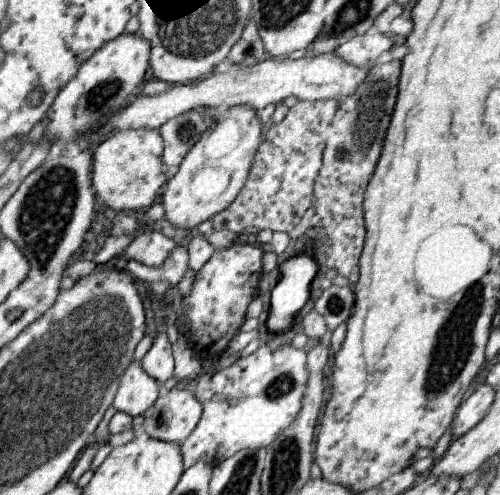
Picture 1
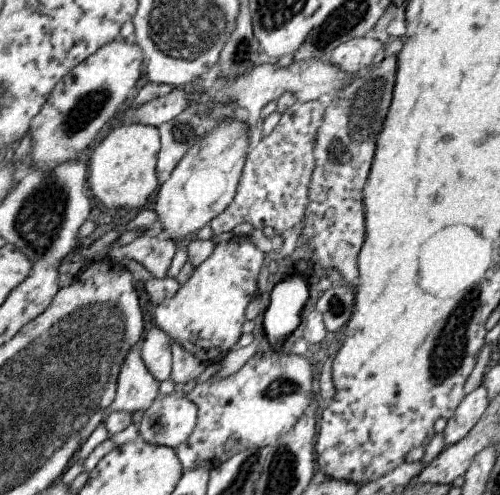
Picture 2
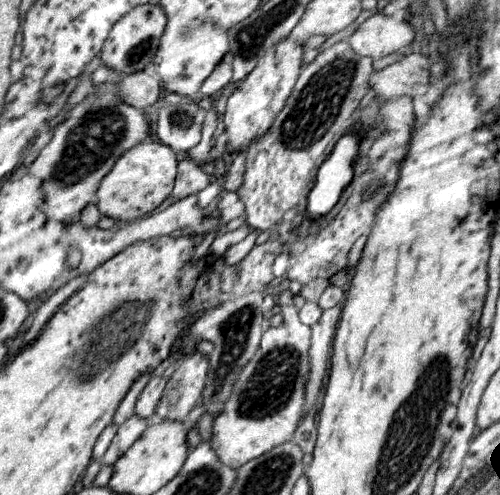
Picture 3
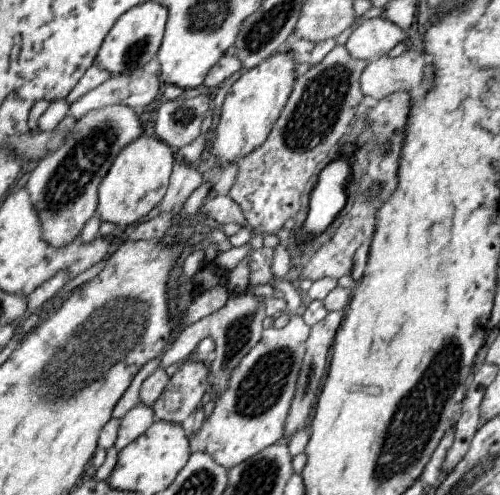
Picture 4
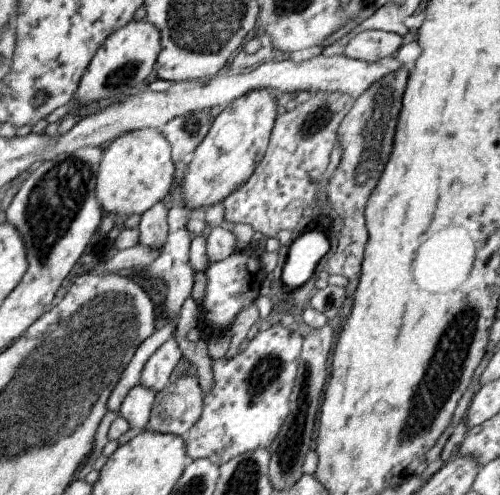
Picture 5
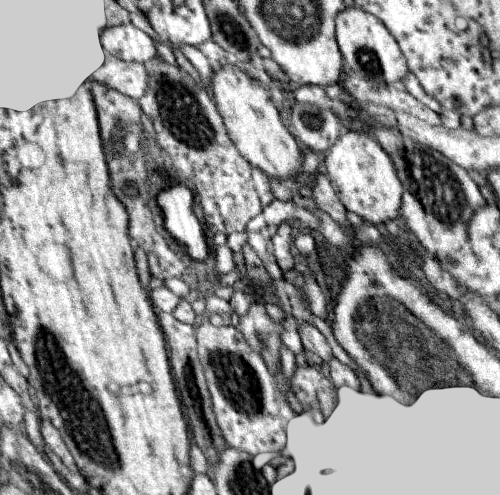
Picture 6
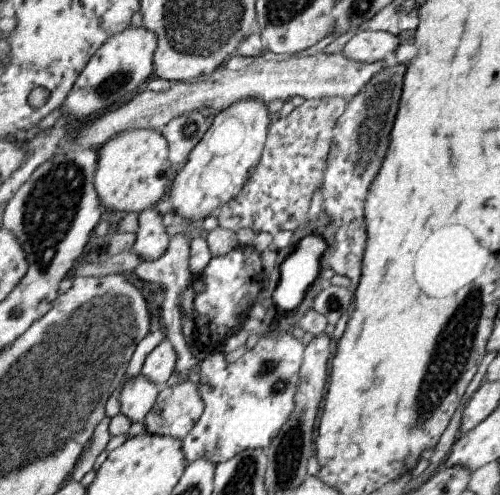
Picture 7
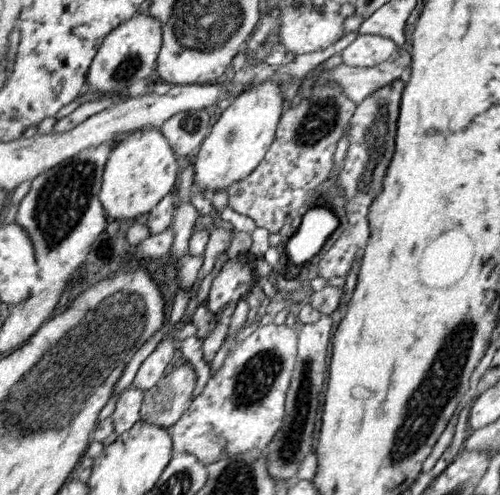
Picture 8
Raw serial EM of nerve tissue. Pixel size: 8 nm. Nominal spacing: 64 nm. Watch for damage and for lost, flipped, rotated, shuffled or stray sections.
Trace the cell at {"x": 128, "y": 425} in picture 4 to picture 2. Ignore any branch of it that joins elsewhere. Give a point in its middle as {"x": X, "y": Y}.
{"x": 135, "y": 390}

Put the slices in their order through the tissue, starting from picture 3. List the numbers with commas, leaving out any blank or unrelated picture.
3, 4, 6, 8, 5, 7, 1, 2

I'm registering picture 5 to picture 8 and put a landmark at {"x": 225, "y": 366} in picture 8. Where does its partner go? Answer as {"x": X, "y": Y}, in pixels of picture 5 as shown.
{"x": 232, "y": 370}

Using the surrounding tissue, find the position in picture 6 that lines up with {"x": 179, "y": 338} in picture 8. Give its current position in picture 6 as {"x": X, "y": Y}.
{"x": 318, "y": 344}

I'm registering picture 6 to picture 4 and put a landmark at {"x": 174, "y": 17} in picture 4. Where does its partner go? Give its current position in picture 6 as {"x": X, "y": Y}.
{"x": 325, "y": 17}

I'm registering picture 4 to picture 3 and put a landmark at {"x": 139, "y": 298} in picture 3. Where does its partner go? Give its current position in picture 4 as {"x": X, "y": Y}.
{"x": 140, "y": 297}

